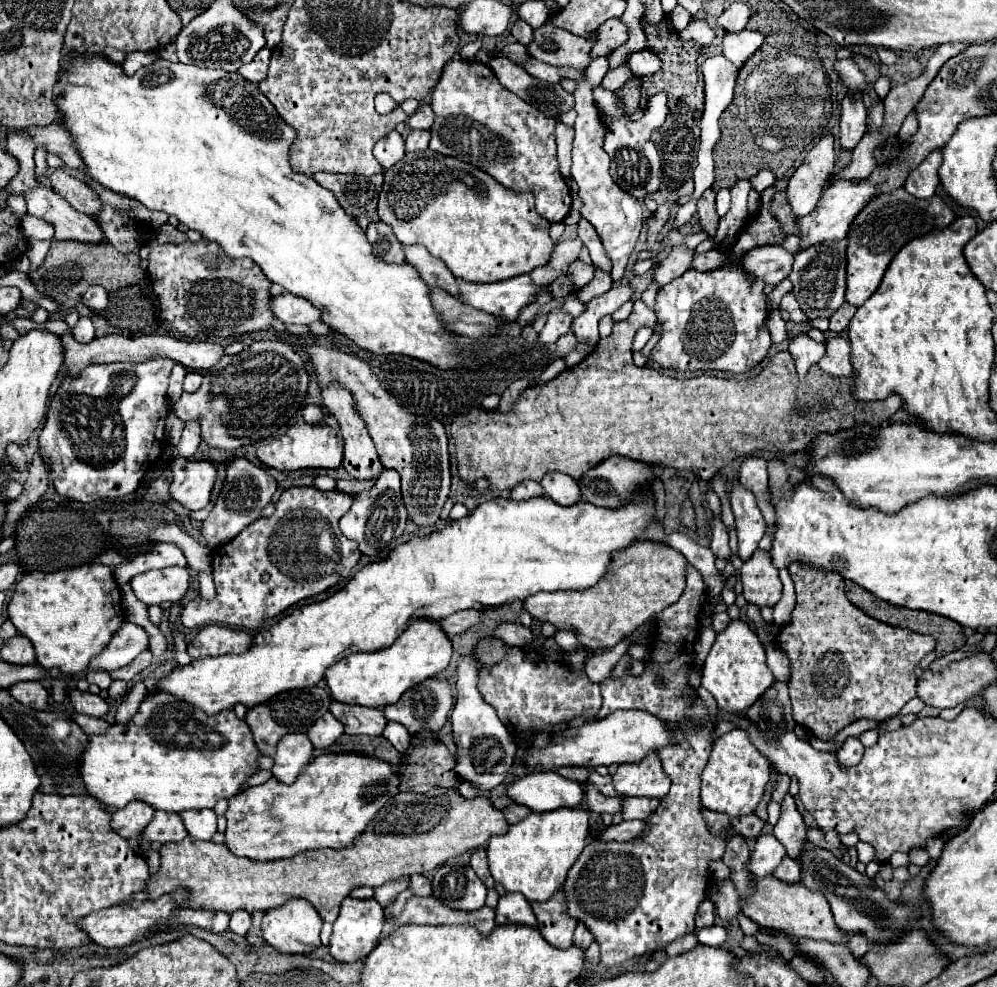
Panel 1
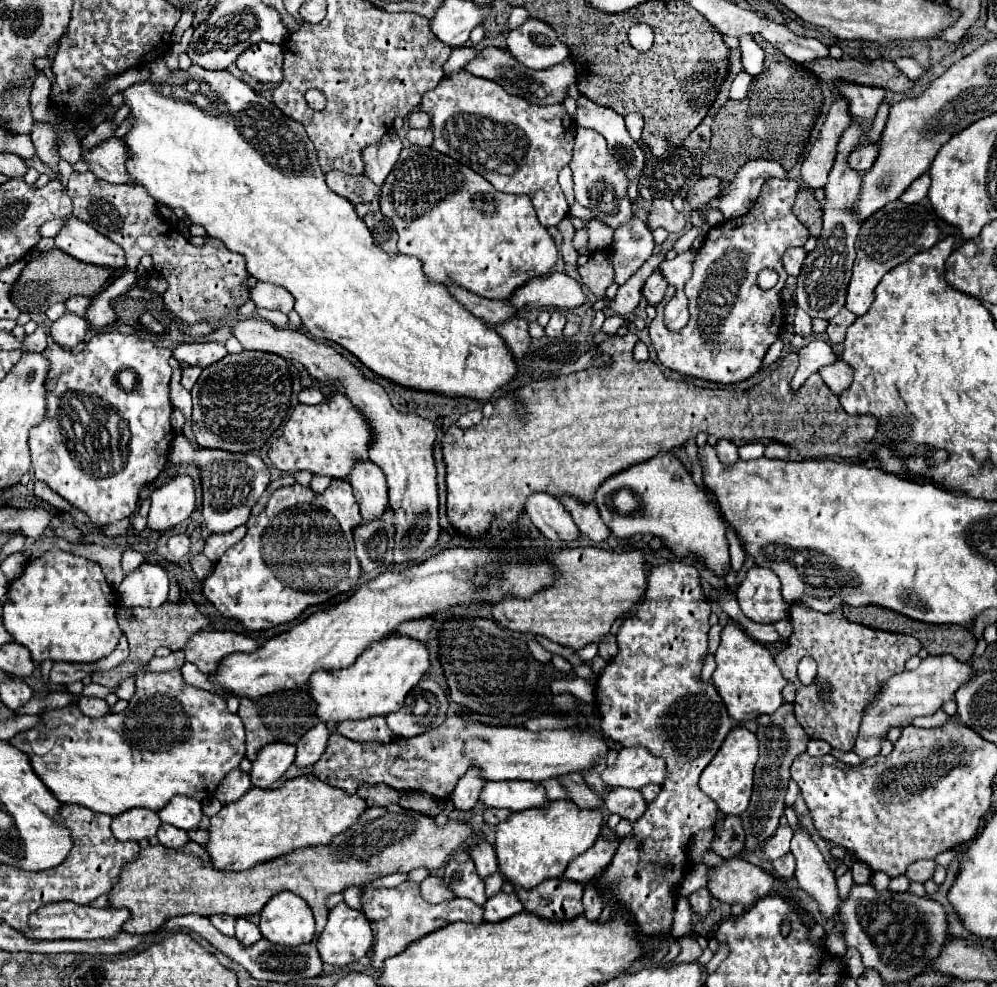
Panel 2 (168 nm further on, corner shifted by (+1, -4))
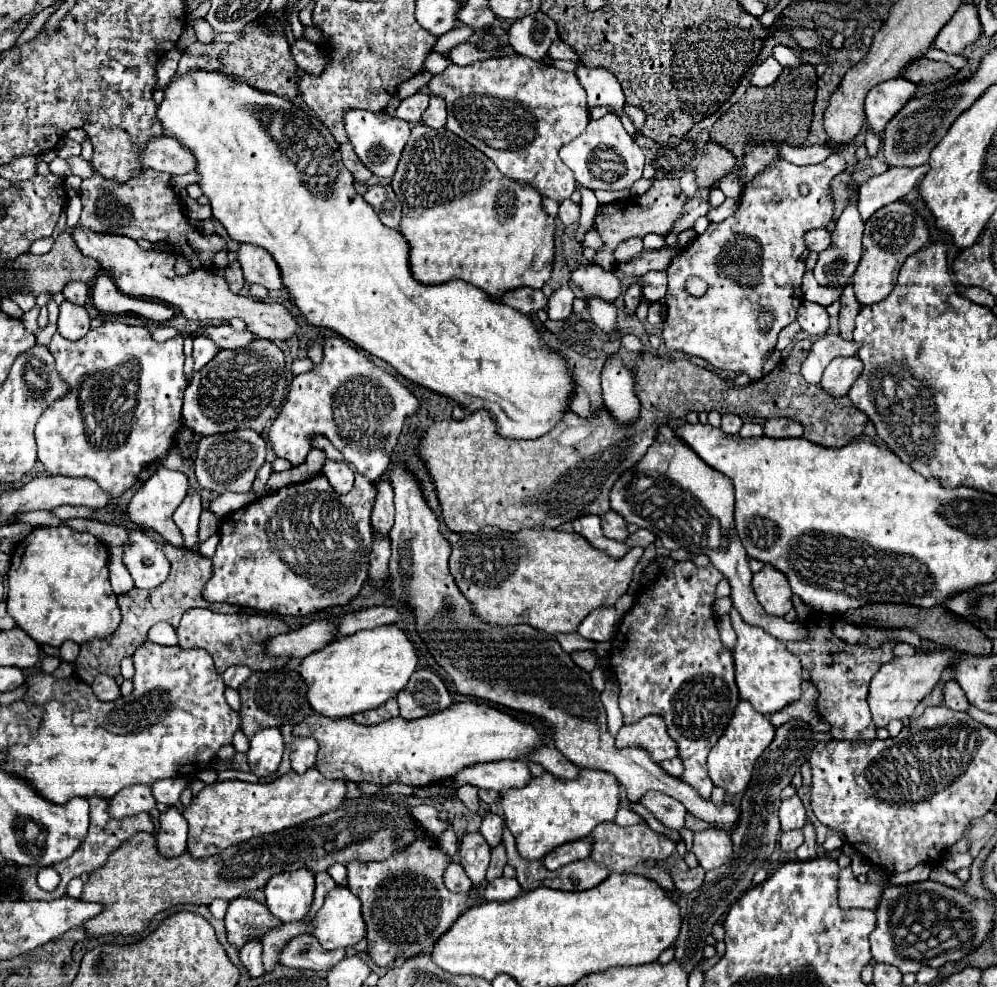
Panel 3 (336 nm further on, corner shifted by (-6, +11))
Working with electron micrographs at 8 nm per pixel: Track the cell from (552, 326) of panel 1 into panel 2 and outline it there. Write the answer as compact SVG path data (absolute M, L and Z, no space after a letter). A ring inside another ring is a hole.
M552 311L552 317L550 317L548 325L544 327L544 331L548 337L560 337L564 325L566 325L566 315L562 311Z

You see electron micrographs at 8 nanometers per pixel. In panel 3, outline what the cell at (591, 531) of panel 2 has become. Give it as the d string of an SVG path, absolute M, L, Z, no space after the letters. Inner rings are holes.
M609 510L607 514L599 516L601 518L601 530L607 538L611 540L617 540L617 542L623 542L629 534L627 534L627 522L623 520L621 514Z

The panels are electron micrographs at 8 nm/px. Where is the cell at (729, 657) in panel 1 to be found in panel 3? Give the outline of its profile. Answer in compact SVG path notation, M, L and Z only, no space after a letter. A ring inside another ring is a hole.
M731 610L731 624L737 634L737 644L733 648L735 660L735 682L739 688L739 698L749 702L757 712L769 716L789 702L801 696L801 662L787 652L785 644L773 636L769 636L763 628L747 624L741 614Z

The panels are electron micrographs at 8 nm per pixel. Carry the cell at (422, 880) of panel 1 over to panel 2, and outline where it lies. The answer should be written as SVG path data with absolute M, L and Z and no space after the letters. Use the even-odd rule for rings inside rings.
M426 877L422 883L420 883L420 889L422 889L422 897L428 901L428 903L442 903L442 901L450 901L454 899L456 895L450 895L450 889L442 883L440 877Z

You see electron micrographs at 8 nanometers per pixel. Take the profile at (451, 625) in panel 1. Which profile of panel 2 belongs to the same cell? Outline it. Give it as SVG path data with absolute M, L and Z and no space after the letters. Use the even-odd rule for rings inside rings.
M412 619L412 621L402 623L402 627L398 627L396 633L404 635L404 637L412 637L416 641L426 641L430 629L432 629L432 621L430 619Z

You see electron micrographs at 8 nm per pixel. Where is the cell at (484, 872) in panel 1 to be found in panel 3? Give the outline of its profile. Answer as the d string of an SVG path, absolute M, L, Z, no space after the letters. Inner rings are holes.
M489 814L489 816L483 818L479 832L487 840L487 844L491 848L495 848L497 844L501 844L501 828L503 828L503 818L497 816L497 814Z

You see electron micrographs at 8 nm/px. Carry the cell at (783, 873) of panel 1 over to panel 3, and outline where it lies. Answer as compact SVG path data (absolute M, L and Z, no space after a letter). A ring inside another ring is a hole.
M797 830L797 832L783 832L783 834L781 834L781 842L779 842L781 852L793 854L801 844L803 844L803 834L801 834L801 830Z

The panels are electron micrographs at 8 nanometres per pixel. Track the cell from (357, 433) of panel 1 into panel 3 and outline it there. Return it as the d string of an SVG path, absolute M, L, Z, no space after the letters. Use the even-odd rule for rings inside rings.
M375 482L377 488L377 496L375 496L375 504L373 504L373 512L371 512L371 524L375 532L389 532L393 526L393 516L395 516L395 508L393 508L393 488L391 482Z

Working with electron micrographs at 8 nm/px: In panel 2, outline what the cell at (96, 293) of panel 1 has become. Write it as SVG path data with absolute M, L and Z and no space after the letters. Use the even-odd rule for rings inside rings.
M78 295L78 297L70 297L64 305L66 305L66 309L68 309L70 313L84 317L84 315L86 315L86 309L88 309L88 305L90 305L90 299Z

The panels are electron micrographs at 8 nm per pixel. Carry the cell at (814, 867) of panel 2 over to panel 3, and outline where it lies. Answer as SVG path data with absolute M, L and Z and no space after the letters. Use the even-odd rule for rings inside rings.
M843 868L839 872L839 880L837 880L839 908L845 908L845 910L851 910L851 908L875 910L877 898L881 896L881 888L885 888L885 884L881 884L881 886L859 884L857 878L853 876L851 868Z

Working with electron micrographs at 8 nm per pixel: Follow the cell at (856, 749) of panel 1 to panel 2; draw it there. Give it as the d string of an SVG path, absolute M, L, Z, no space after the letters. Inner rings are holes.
M936 655L936 657L926 657L914 671L902 671L894 677L890 677L880 691L874 695L874 699L866 705L862 723L860 723L860 733L854 745L854 753L858 753L862 759L874 757L882 749L882 739L888 737L888 731L892 727L906 727L912 723L914 717L920 715L932 715L942 707L942 703L954 699L954 693L960 685L968 683L974 677L972 669L968 663L956 661L952 655Z

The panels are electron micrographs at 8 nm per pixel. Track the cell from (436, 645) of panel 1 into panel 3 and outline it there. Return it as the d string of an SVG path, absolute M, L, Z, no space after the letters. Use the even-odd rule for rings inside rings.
M379 626L333 640L301 662L301 676L309 684L309 704L329 718L345 718L395 698L415 672L419 656L407 634L397 626Z

